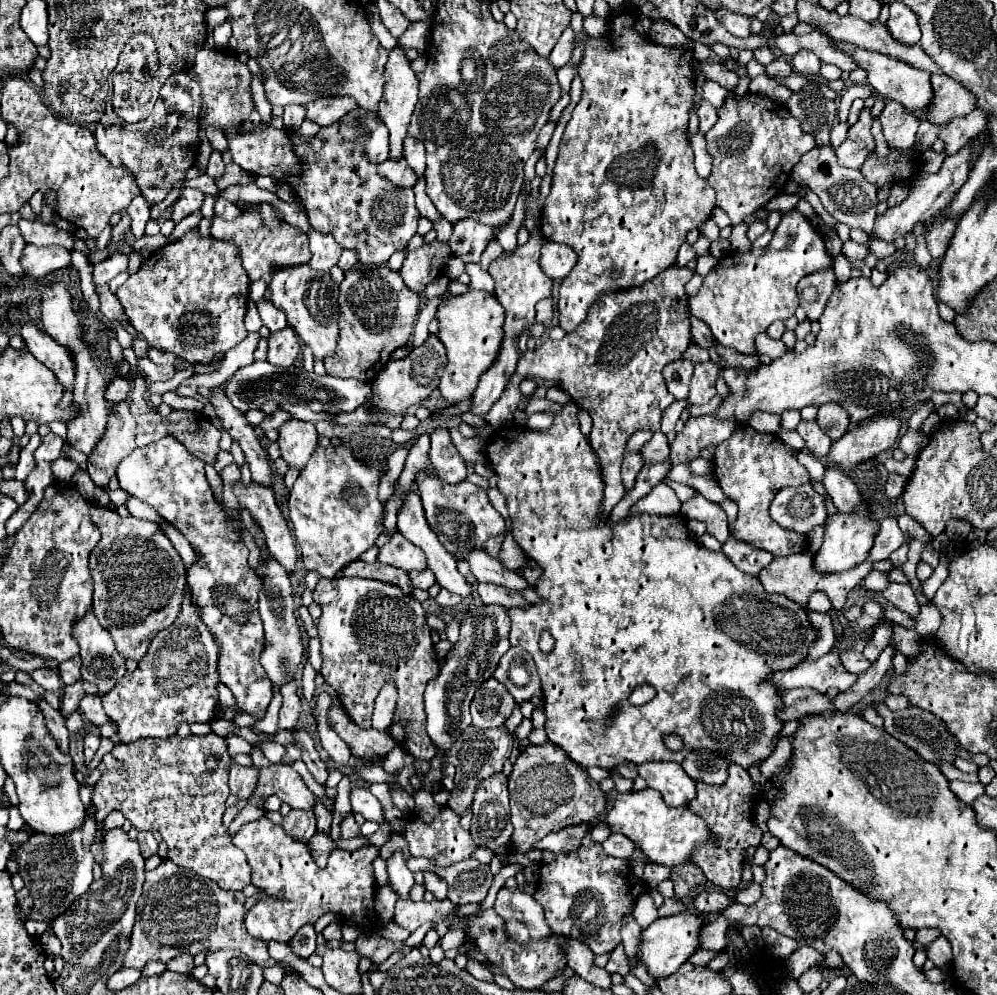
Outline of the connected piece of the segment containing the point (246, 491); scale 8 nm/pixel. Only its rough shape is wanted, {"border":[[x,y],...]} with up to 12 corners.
{"border":[[250,483],[234,493],[260,523],[268,551],[292,573],[298,549],[274,493]]}

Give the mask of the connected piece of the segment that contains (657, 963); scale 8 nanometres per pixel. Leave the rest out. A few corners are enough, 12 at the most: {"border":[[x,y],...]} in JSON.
{"border":[[688,911],[642,931],[640,963],[654,979],[700,949],[704,919]]}

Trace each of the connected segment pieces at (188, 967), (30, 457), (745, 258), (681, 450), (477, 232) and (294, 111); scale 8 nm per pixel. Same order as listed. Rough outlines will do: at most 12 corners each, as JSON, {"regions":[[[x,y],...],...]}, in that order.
{"regions":[[[182,955],[168,963],[174,973],[190,973],[194,959]],[[40,435],[20,451],[14,479],[25,481],[35,468]],[[796,209],[768,247],[732,251],[688,299],[736,353],[798,307],[798,281],[828,269]],[[690,417],[670,445],[672,465],[730,439],[738,421]],[[462,219],[448,241],[452,255],[478,263],[492,227]],[[304,105],[284,107],[284,127],[298,129],[304,121]]]}

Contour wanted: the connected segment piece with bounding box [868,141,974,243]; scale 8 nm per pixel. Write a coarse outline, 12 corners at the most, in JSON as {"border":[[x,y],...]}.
{"border":[[970,149],[938,173],[912,181],[904,203],[876,217],[868,233],[892,243],[934,219],[968,179]]}

